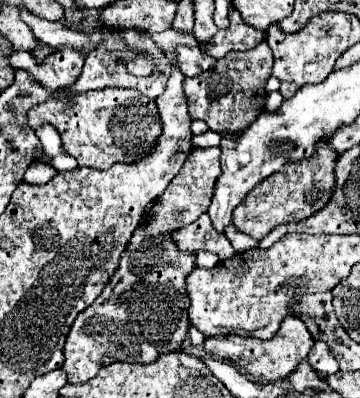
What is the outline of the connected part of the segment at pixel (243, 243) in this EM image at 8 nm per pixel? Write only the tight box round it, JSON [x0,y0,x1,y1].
[228,224,258,252]

